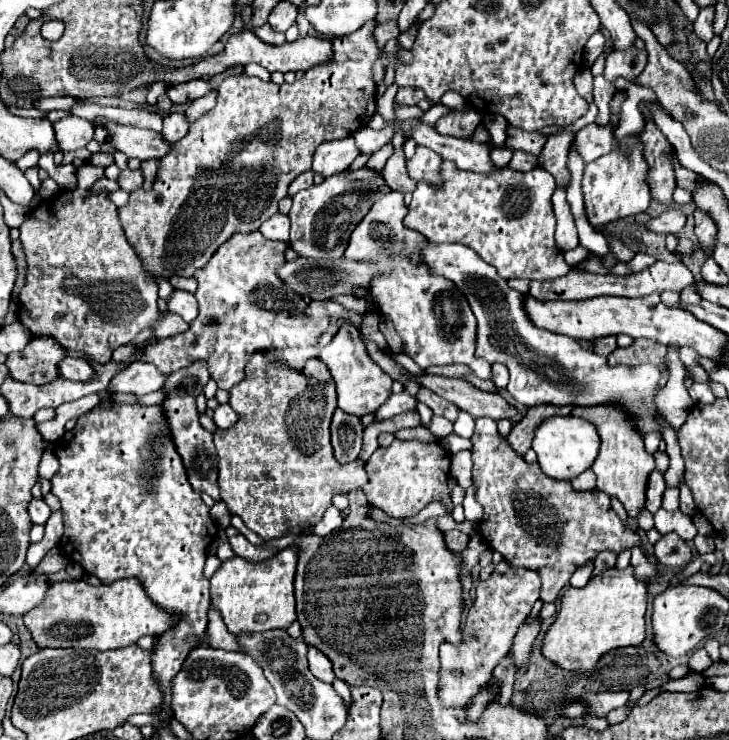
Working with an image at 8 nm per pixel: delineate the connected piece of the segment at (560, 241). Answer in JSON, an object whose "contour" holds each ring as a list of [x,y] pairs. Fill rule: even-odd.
{"contour":[[[558,187],[552,197],[554,203],[554,213],[556,213],[556,245],[562,251],[578,247],[578,235],[576,235],[576,225],[574,217],[570,211],[570,203],[566,201],[566,187]]]}

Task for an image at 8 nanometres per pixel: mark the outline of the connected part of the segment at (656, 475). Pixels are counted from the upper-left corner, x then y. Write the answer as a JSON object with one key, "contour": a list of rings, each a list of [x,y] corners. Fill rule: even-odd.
{"contour":[[[654,469],[654,473],[650,473],[648,483],[646,483],[646,509],[650,513],[656,513],[660,509],[660,501],[662,501],[662,493],[666,489],[664,477],[660,471]]]}

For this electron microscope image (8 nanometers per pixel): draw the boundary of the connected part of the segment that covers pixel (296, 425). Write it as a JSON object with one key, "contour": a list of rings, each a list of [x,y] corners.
{"contour":[[[256,353],[248,367],[246,367],[246,379],[240,381],[238,385],[234,385],[230,389],[230,405],[232,409],[238,413],[238,423],[232,427],[232,429],[224,429],[224,431],[218,431],[214,435],[214,443],[216,443],[216,451],[218,451],[218,457],[220,457],[220,463],[218,463],[218,485],[220,485],[220,497],[222,501],[228,505],[230,513],[236,513],[242,517],[244,525],[254,531],[258,537],[262,539],[276,539],[276,537],[282,537],[290,531],[290,527],[294,525],[316,525],[324,511],[330,507],[332,503],[332,497],[334,495],[340,495],[340,493],[350,493],[352,489],[360,489],[362,485],[366,485],[366,471],[364,471],[364,461],[358,459],[356,463],[338,463],[334,459],[334,453],[332,453],[332,445],[330,445],[330,419],[332,419],[332,413],[336,409],[336,387],[334,387],[334,381],[330,383],[320,383],[318,379],[314,377],[306,377],[302,375],[300,371],[296,369],[288,369],[286,365],[278,365],[274,361],[266,361],[260,353]]]}

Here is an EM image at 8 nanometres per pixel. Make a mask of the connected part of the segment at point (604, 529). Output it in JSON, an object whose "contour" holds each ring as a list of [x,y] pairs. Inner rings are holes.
{"contour":[[[478,417],[470,441],[474,461],[472,485],[476,501],[484,507],[480,533],[510,565],[534,571],[548,567],[548,601],[554,601],[574,569],[596,557],[598,551],[610,549],[620,553],[642,543],[632,525],[622,525],[606,493],[598,493],[596,489],[576,491],[570,481],[546,477],[538,469],[538,463],[526,463],[520,453],[510,449],[506,437],[498,433],[494,419]]]}

